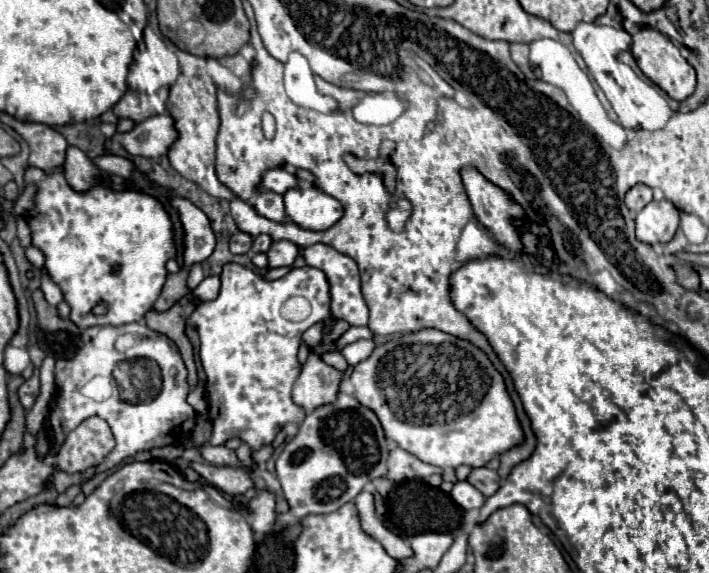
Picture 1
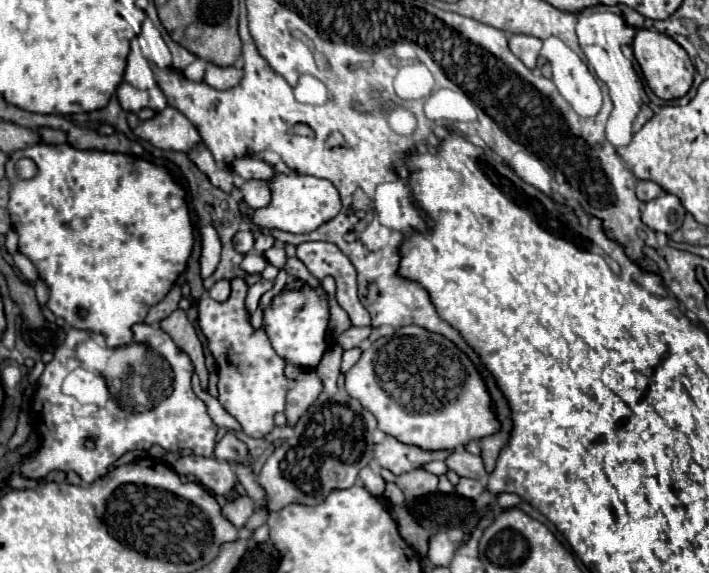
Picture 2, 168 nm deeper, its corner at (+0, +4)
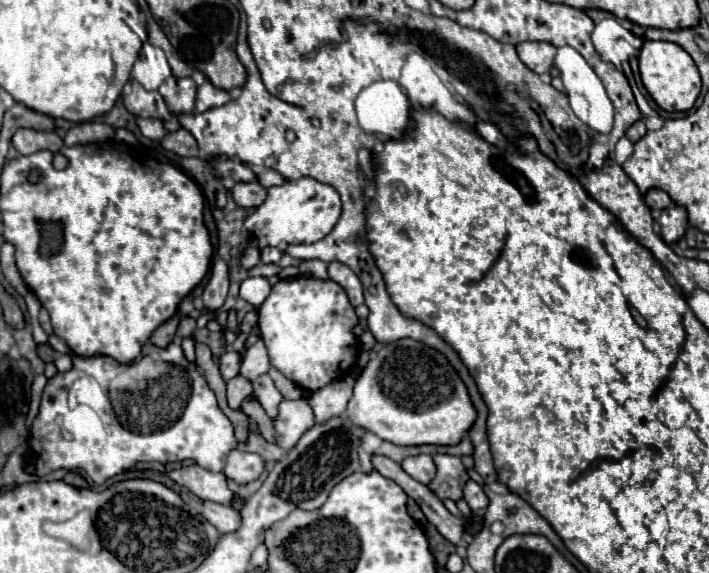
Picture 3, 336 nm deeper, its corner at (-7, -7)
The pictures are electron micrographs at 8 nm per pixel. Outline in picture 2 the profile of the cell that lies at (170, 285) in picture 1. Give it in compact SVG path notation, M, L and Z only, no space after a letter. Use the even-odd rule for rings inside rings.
M176 284L176 286L172 286L172 290L168 292L168 296L166 296L160 304L156 304L156 306L152 306L152 308L148 310L146 322L148 322L150 326L154 326L154 324L162 322L164 318L168 318L168 316L178 308L180 298L182 298L182 292L180 292L180 286Z

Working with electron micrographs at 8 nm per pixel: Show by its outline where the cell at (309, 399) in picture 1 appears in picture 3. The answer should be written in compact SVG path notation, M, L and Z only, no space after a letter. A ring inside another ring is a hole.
M305 399L295 401L283 401L279 405L279 415L273 421L275 433L277 433L277 445L283 449L295 447L295 443L315 425L313 409Z

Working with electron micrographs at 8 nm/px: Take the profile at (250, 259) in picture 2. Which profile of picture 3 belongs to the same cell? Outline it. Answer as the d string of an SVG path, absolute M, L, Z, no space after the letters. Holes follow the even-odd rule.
M247 277L241 283L241 297L259 307L271 293L271 283L265 277Z

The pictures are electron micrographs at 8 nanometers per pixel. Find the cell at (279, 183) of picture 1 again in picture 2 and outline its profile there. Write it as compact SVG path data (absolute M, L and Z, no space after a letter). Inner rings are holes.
M236 158L230 164L232 172L236 172L238 176L242 176L244 180L256 178L256 180L270 180L274 176L274 168L270 164L266 164L264 160L258 158Z

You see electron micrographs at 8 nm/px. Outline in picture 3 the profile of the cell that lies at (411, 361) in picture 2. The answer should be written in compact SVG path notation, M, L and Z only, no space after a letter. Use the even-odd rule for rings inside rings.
M399 339L395 343L385 345L379 353L375 353L361 375L355 381L353 397L347 405L347 415L355 425L365 427L377 437L391 441L395 445L415 447L415 445L457 445L467 435L467 427L475 423L475 407L471 407L471 397L461 381L459 373L447 363L447 357L425 343L415 339Z

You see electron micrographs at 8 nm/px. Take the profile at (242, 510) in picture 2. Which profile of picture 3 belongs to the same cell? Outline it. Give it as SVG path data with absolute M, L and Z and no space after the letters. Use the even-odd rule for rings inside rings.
M211 501L203 503L203 517L215 525L221 533L231 533L239 529L239 511L231 505L217 505Z

